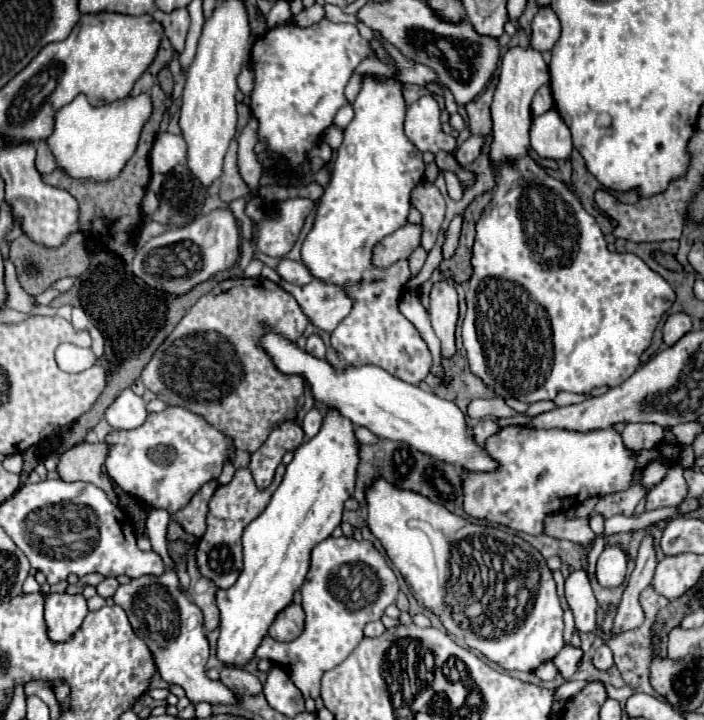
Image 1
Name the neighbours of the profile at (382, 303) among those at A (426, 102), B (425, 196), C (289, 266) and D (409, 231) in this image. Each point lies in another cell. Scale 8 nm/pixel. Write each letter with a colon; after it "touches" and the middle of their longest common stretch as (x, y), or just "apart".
A: touches (407, 136)
B: touches (411, 192)
C: touches (307, 267)
D: touches (380, 241)

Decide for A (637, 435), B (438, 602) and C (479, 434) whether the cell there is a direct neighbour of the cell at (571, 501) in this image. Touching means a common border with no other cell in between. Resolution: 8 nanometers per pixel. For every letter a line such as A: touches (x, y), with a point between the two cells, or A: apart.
A: touches (637, 452)
B: touches (512, 531)
C: touches (491, 435)

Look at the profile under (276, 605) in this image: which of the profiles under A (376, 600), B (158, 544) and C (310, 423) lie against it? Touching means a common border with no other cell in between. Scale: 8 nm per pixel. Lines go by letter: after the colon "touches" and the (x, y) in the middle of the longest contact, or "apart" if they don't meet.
A: touches (310, 559)
B: apart
C: touches (319, 428)

